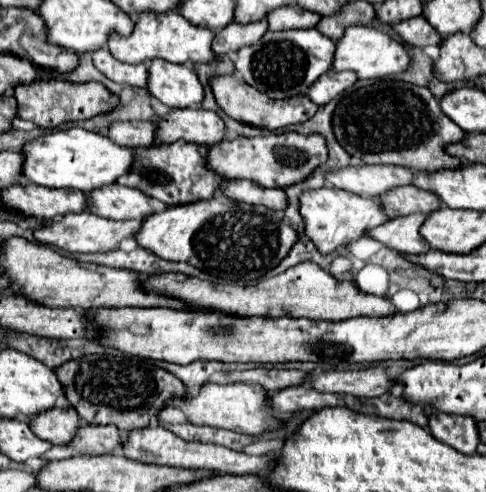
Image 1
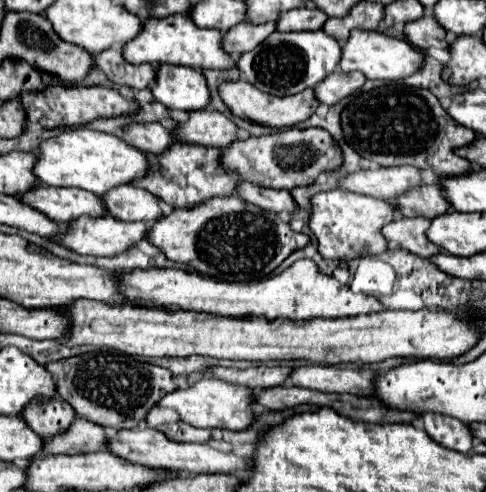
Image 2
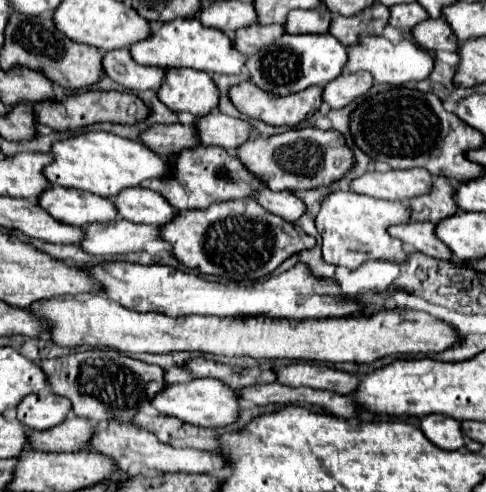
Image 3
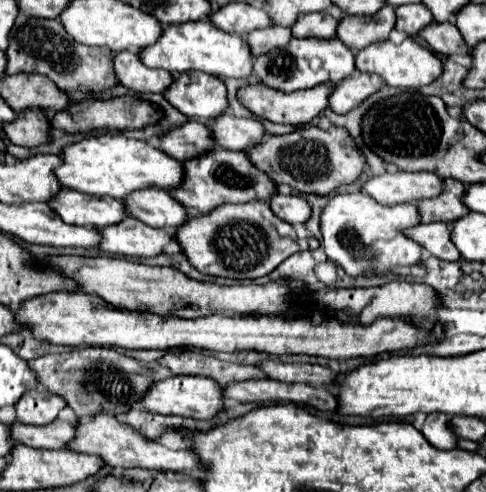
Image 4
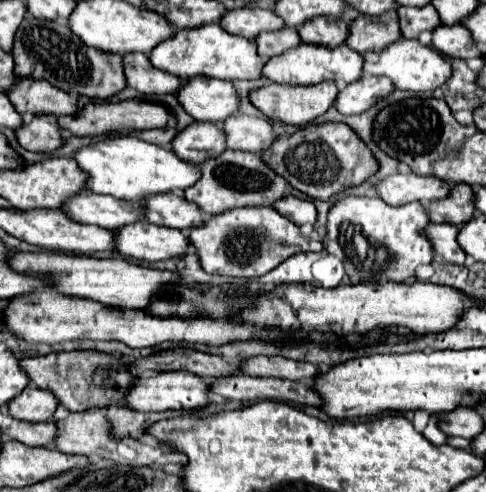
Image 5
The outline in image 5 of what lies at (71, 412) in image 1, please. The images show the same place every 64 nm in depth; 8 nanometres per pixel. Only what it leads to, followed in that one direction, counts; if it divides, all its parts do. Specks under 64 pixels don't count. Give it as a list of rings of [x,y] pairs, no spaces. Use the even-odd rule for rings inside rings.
[[[28,384],[28,388],[24,388],[24,392],[16,396],[16,400],[8,402],[8,412],[18,420],[48,422],[52,420],[56,406],[58,400],[56,396],[52,396],[52,392]]]

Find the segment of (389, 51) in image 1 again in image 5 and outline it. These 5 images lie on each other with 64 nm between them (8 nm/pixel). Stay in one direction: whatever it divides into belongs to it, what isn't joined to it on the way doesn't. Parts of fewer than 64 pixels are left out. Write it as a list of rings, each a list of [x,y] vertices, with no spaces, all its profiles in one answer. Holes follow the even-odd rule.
[[[398,40],[390,44],[390,48],[382,52],[366,52],[364,54],[364,72],[374,76],[388,76],[396,88],[410,90],[410,92],[434,92],[452,76],[452,64],[436,52],[432,46],[424,46],[418,40]]]

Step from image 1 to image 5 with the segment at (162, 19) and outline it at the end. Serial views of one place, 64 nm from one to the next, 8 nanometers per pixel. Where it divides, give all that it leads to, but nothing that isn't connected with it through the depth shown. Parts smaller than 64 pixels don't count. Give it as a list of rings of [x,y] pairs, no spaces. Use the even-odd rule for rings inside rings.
[[[208,24],[204,28],[192,28],[192,30],[178,30],[172,38],[160,42],[150,52],[150,62],[170,72],[178,78],[218,78],[218,80],[258,80],[262,76],[260,68],[264,68],[264,60],[256,52],[256,42],[246,40],[234,34],[228,34],[220,24]]]

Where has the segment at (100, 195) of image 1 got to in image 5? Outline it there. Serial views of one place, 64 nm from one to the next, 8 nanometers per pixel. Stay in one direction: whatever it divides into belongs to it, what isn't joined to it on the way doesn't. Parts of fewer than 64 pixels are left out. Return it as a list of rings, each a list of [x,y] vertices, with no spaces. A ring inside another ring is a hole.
[[[160,194],[150,196],[144,200],[146,204],[146,220],[158,226],[178,228],[178,230],[190,230],[206,222],[206,216],[192,204],[190,200],[184,200],[184,196],[174,194]]]

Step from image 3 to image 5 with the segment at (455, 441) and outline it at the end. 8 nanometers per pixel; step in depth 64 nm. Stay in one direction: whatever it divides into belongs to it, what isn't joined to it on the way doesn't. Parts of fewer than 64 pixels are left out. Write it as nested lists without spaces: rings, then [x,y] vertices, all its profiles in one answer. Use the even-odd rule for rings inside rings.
[[[432,414],[430,416],[430,422],[428,422],[428,426],[424,428],[424,432],[422,432],[430,442],[434,442],[434,444],[444,444],[446,442],[446,434],[436,426],[436,416]]]

